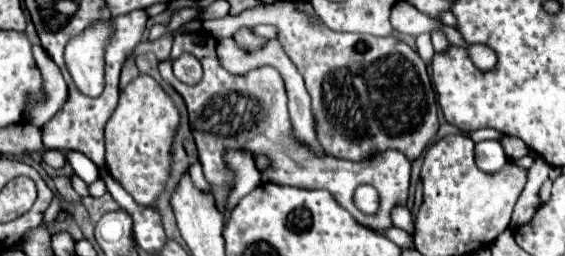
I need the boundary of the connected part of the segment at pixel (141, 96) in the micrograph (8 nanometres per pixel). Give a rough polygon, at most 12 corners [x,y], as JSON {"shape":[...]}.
{"shape":[[148,74],[104,126],[110,176],[154,204],[180,114]]}

